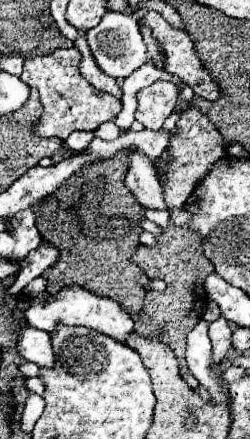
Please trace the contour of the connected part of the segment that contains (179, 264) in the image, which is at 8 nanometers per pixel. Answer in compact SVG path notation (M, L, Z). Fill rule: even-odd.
M183 207L171 209L173 227L163 229L163 233L157 237L155 247L139 245L137 253L131 257L131 261L149 275L149 279L163 279L167 283L165 291L147 291L141 313L131 315L131 319L135 321L133 331L137 335L141 335L145 339L161 341L173 349L175 357L179 359L181 377L189 383L191 389L197 389L199 383L195 381L195 377L189 373L189 369L185 365L185 337L197 325L197 321L201 319L203 309L207 305L207 295L205 295L203 285L205 285L207 275L213 273L213 265L203 255L199 255L201 253L201 251L197 251L197 247L201 247L199 237L191 235L191 231L187 229L189 219L191 219L191 215ZM183 237L189 237L193 243L185 245Z

